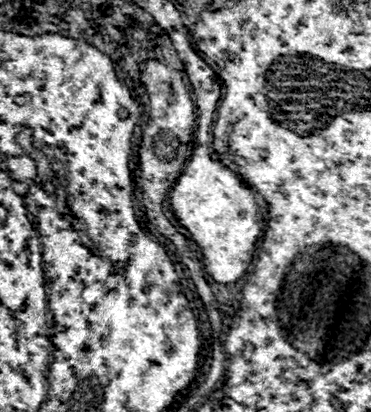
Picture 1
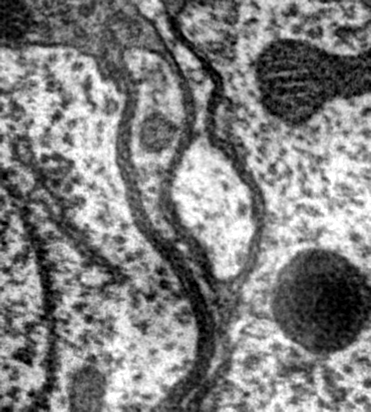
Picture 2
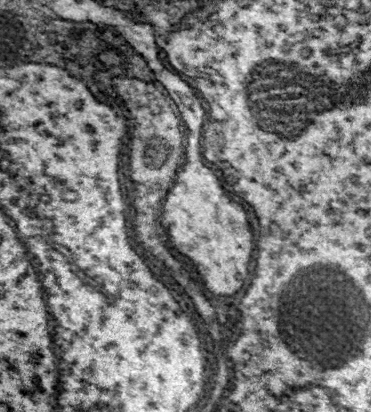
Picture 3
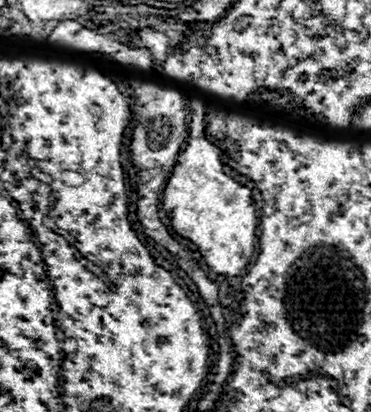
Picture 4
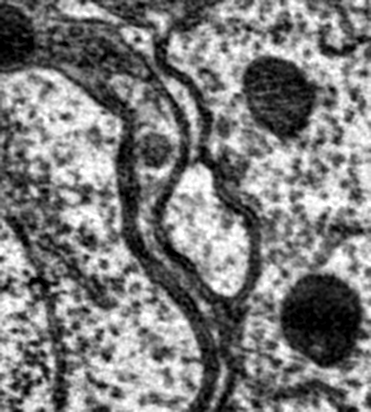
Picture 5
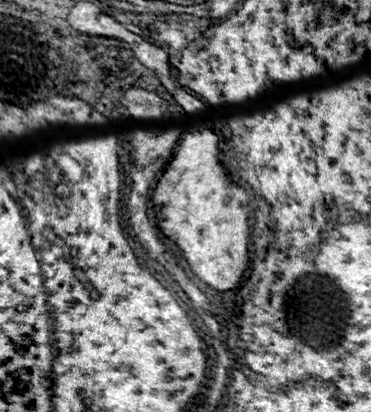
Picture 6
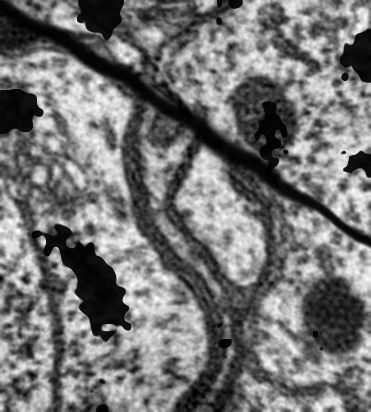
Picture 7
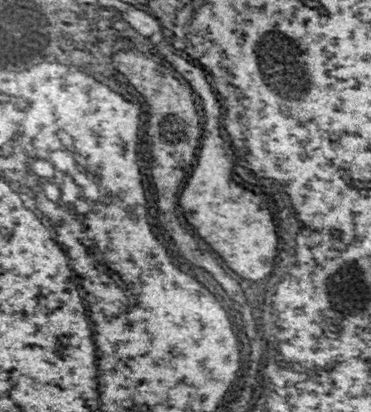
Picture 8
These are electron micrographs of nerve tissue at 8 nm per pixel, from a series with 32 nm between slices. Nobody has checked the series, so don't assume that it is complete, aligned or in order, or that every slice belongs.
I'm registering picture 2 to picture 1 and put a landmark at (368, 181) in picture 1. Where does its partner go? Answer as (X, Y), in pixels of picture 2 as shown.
(350, 179)

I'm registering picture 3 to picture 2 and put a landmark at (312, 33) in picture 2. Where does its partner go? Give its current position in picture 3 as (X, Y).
(302, 53)

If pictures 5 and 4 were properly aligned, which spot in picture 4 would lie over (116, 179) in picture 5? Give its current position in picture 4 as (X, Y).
(118, 163)

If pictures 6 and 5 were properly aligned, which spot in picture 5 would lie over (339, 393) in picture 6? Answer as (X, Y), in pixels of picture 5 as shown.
(343, 400)

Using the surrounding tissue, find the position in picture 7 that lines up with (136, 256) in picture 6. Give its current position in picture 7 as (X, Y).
(164, 255)

